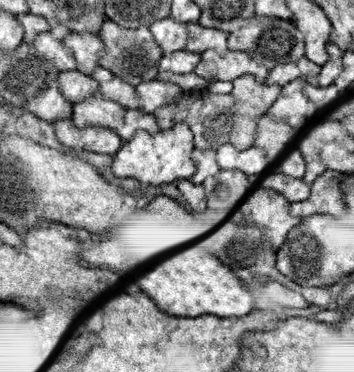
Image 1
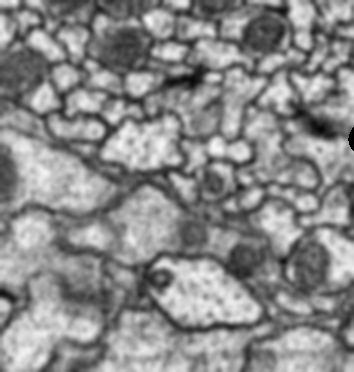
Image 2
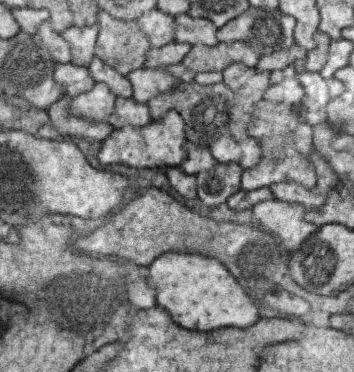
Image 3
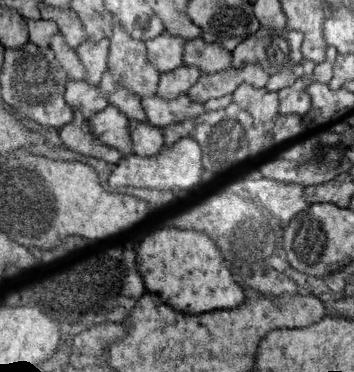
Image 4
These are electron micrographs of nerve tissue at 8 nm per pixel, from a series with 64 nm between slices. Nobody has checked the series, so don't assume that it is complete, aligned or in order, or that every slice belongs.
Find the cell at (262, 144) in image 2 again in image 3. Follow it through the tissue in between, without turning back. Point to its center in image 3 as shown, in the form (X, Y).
(274, 126)

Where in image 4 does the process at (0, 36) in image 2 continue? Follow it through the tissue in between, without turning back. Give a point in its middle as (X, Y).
(6, 24)

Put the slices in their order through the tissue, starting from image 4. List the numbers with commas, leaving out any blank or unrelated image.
4, 3, 1, 2

